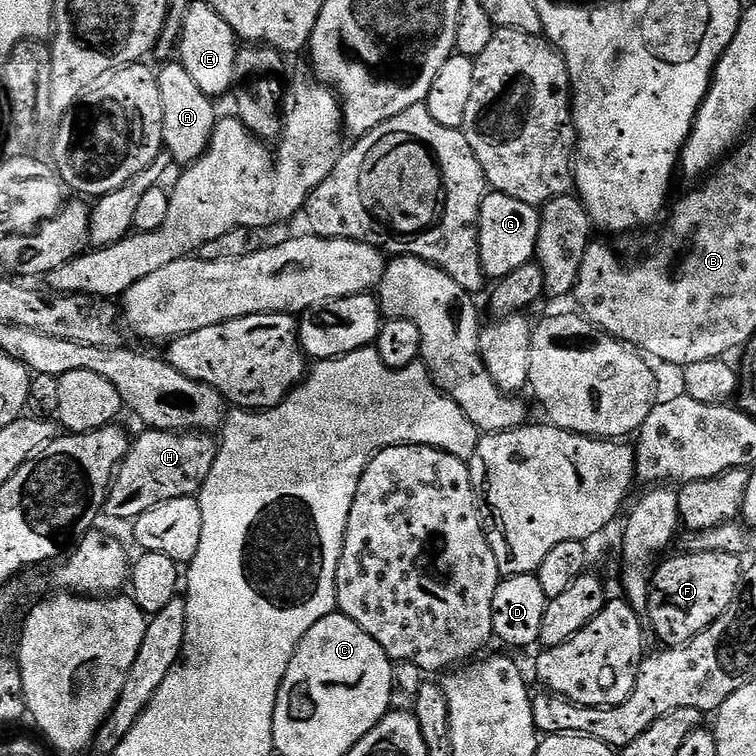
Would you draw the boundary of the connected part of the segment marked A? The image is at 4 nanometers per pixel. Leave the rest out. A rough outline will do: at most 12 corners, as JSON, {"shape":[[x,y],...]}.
{"shape":[[179,62],[159,69],[163,151],[180,166],[208,149],[213,97]]}

